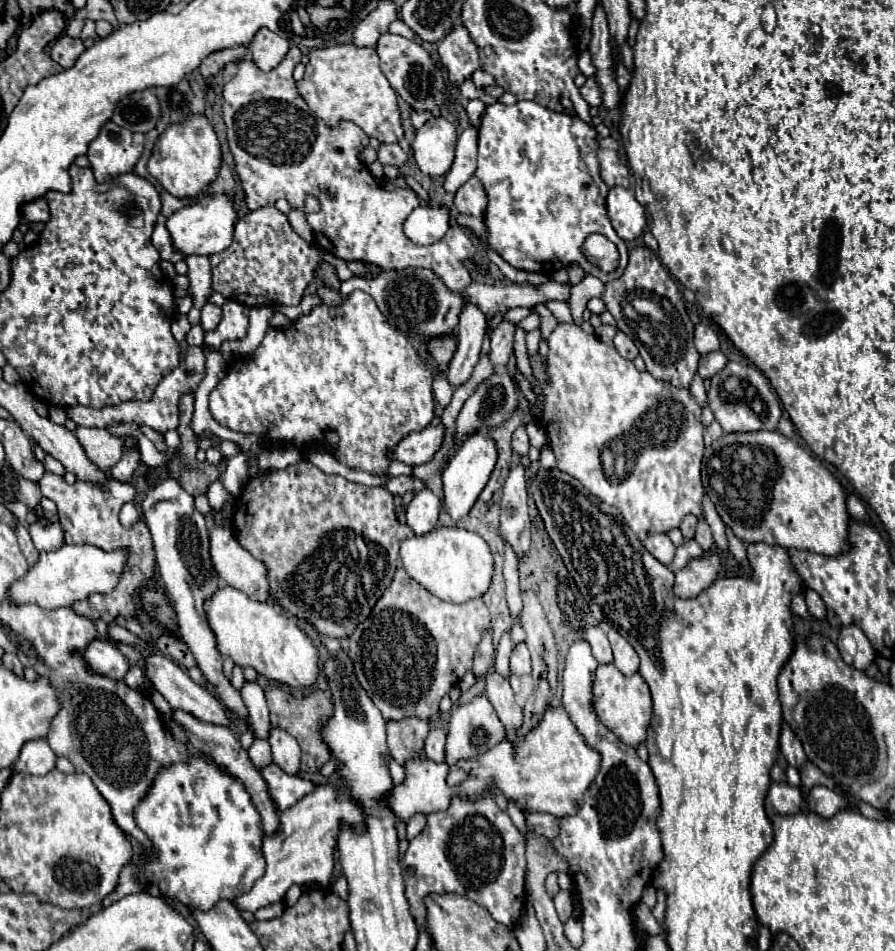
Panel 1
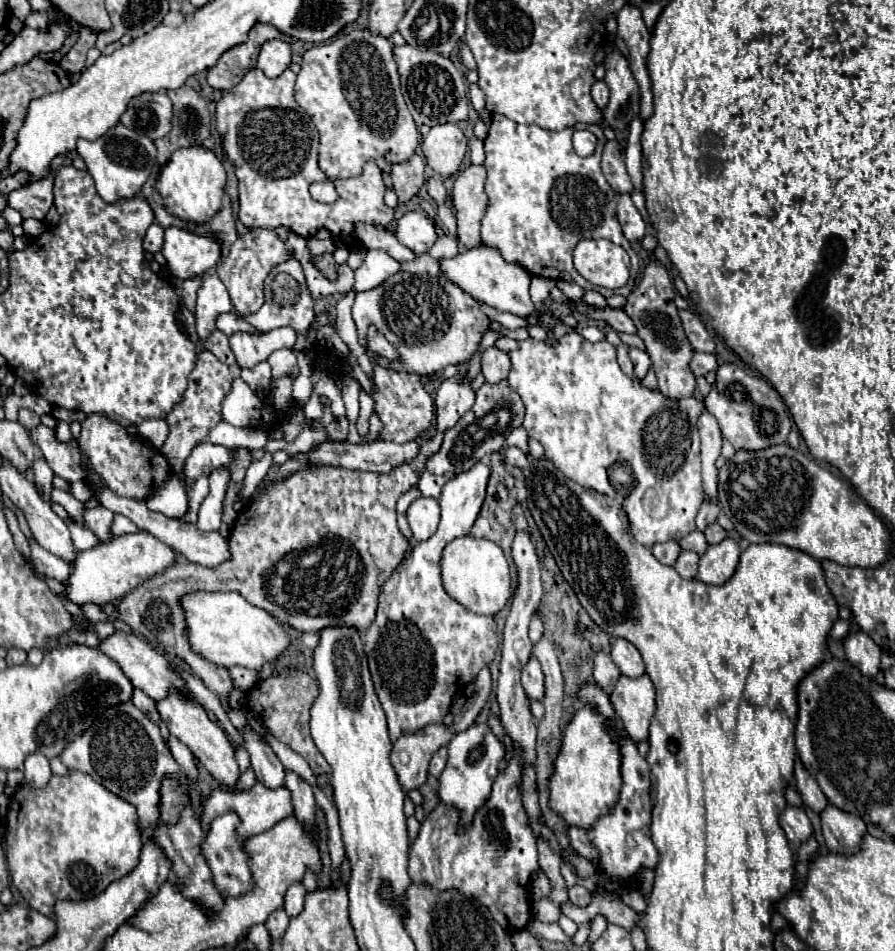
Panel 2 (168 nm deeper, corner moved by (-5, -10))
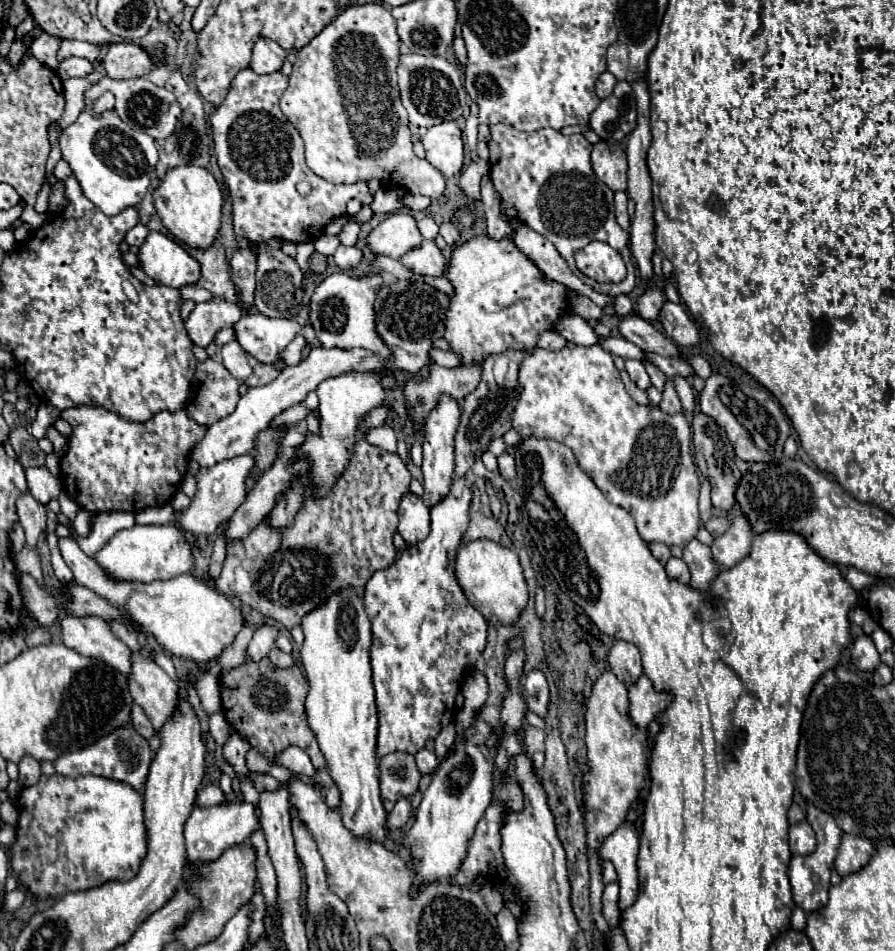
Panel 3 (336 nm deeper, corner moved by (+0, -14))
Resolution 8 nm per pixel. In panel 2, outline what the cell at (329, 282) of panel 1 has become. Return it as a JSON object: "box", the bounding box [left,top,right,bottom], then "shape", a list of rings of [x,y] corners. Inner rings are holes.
{"box":[314,252,336,280],"shape":[[[324,252],[324,254],[320,254],[320,256],[316,256],[314,258],[314,266],[328,278],[328,280],[336,280],[336,262],[334,262],[334,258],[332,258],[332,254],[330,252]]]}

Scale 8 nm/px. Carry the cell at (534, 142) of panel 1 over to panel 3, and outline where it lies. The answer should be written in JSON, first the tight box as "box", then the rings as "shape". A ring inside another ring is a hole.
{"box":[489,124,635,296],"shape":[[[495,124],[491,126],[489,142],[489,176],[495,190],[501,194],[501,208],[517,206],[519,218],[529,228],[551,240],[575,274],[581,274],[577,272],[575,264],[575,252],[579,248],[593,240],[607,242],[611,248],[615,248],[627,264],[625,280],[619,284],[601,284],[589,276],[583,276],[583,282],[609,296],[629,294],[635,284],[635,266],[627,246],[629,232],[625,232],[615,220],[613,190],[597,180],[591,168],[591,148],[593,146],[583,134],[563,136],[553,128],[519,132],[507,124]]]}

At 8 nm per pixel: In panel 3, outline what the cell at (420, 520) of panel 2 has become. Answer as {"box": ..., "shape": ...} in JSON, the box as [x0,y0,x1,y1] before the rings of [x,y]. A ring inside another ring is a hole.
{"box":[397,492,429,544],"shape":[[[411,492],[401,498],[397,532],[407,544],[417,544],[429,536],[429,508]]]}

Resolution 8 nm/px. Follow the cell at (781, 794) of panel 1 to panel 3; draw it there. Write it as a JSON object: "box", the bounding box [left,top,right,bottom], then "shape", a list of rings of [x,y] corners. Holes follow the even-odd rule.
{"box":[789,822,817,854],"shape":[[[799,822],[789,828],[789,846],[793,854],[811,854],[817,848],[815,832],[807,822]]]}

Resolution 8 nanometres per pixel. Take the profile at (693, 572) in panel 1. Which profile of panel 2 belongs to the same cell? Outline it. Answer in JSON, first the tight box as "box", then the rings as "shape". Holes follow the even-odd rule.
{"box":[696,538,740,584],"shape":[[[726,538],[716,546],[708,546],[704,556],[700,556],[696,580],[702,580],[704,584],[724,584],[734,574],[740,552],[738,542],[732,538]]]}

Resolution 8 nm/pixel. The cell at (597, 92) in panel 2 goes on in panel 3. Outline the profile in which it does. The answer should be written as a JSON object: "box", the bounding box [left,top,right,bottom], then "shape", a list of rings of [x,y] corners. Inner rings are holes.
{"box":[597,72,617,98],"shape":[[[603,72],[599,78],[597,78],[597,96],[599,98],[607,98],[613,88],[617,84],[617,78],[611,74],[611,72]]]}

